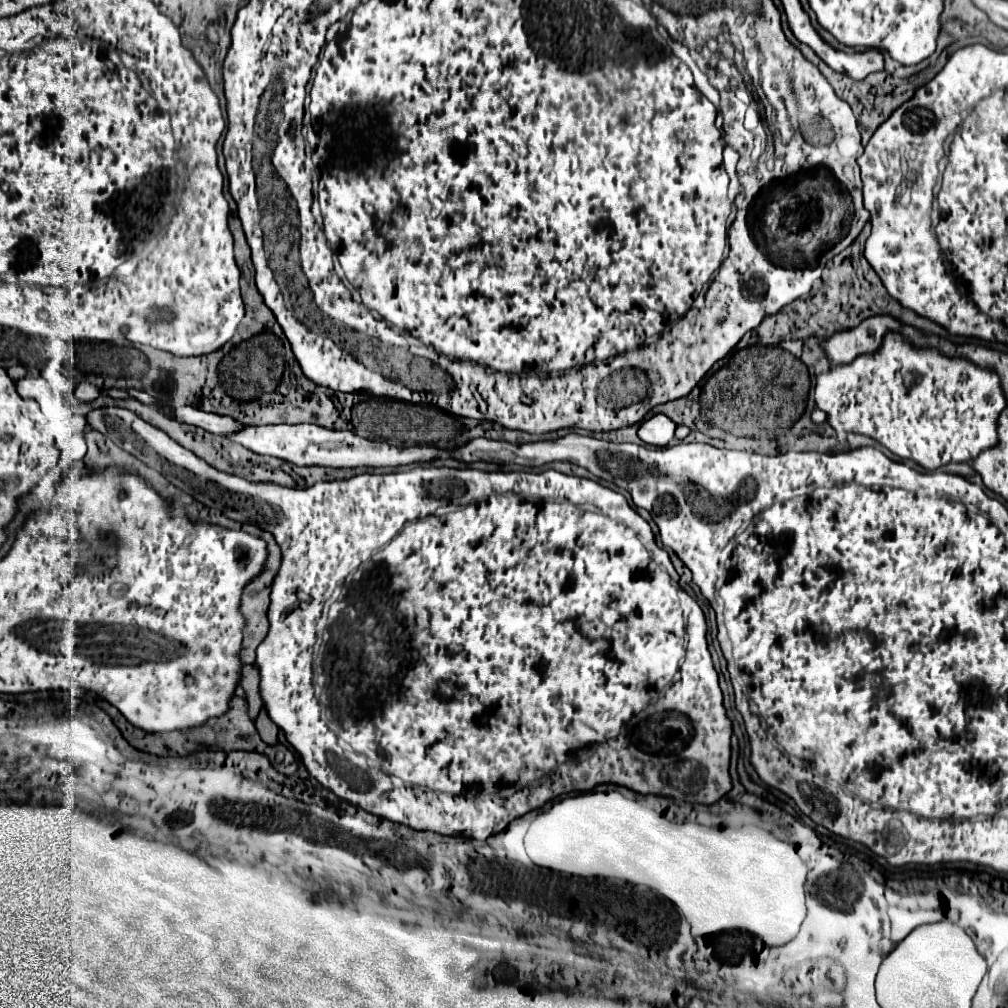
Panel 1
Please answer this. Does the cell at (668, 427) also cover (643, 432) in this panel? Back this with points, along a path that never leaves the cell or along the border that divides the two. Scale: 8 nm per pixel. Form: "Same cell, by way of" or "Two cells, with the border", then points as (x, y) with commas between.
Same cell, by way of (656, 439)

